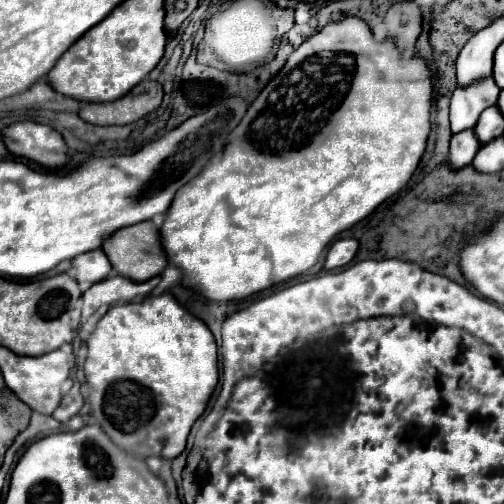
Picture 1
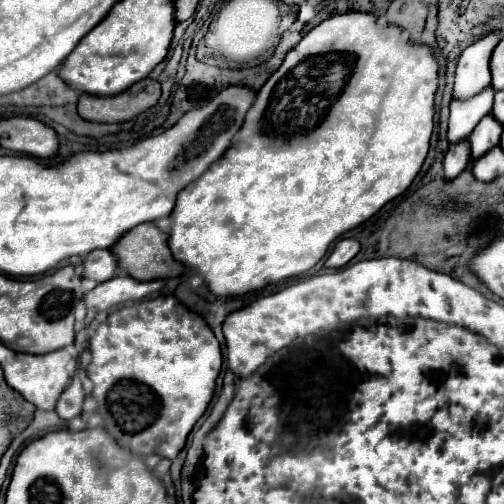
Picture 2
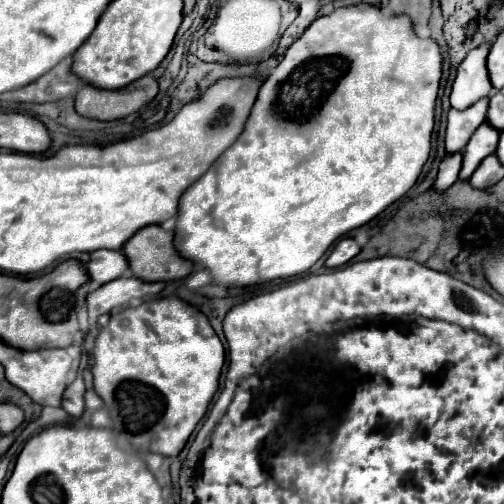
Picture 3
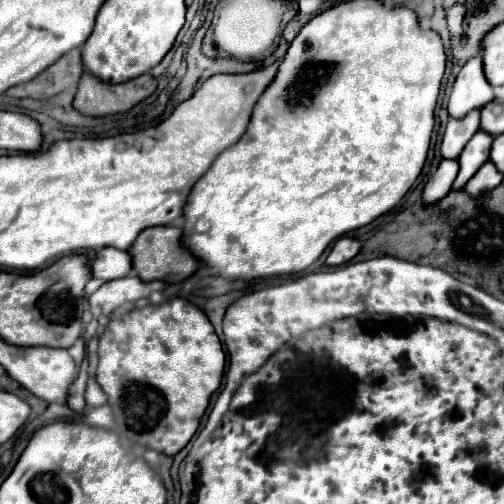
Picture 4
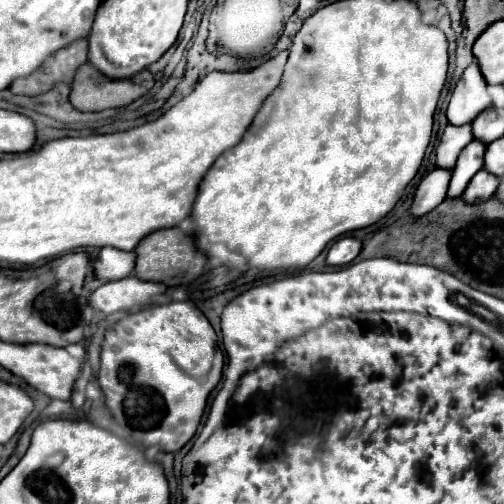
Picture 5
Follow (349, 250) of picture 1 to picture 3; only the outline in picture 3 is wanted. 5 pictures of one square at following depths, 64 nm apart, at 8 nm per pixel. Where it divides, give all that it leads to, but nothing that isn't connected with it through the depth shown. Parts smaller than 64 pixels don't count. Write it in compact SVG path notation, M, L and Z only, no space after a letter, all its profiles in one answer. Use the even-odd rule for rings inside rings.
M342 238L334 244L330 256L326 258L326 266L328 268L340 268L340 266L348 264L358 252L360 252L360 246L352 238Z

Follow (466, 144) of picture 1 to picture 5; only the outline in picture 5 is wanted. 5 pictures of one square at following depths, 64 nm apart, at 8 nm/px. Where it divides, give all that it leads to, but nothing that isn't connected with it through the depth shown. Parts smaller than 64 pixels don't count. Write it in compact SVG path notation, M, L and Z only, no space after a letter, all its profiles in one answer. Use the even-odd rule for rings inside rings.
M436 168L428 176L424 176L424 180L418 184L410 214L424 216L432 208L436 208L440 204L440 200L446 198L450 178L452 178L452 170L448 170L448 168Z

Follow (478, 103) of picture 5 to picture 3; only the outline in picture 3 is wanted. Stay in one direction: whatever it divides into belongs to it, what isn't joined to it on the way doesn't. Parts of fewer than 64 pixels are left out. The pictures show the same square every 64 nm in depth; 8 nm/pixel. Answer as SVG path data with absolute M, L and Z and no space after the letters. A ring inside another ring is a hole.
M482 44L472 48L456 72L456 82L452 86L450 104L458 110L472 106L476 100L492 94L490 76L486 70L486 58L490 52L490 44Z

